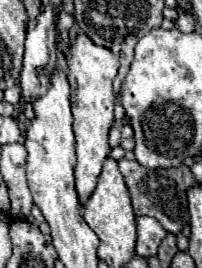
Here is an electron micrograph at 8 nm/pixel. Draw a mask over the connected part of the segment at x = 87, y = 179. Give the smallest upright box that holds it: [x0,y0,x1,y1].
[68,34,118,204]

